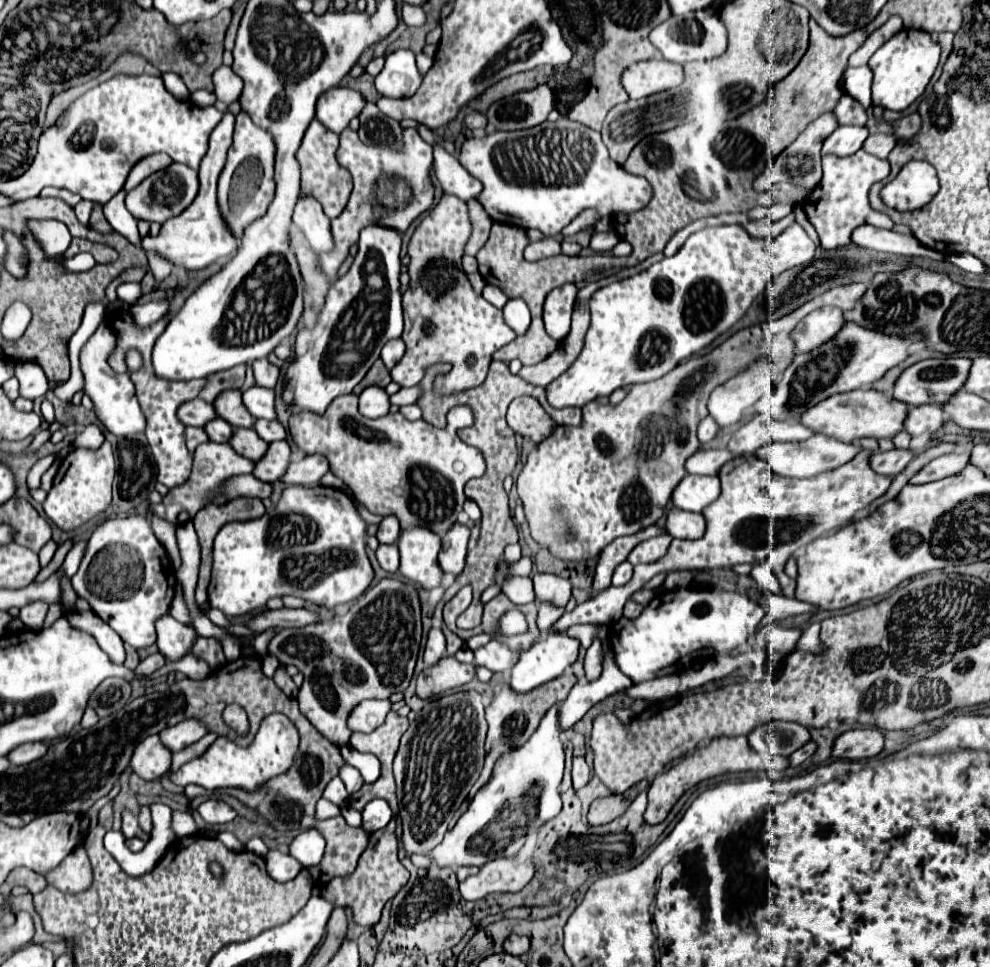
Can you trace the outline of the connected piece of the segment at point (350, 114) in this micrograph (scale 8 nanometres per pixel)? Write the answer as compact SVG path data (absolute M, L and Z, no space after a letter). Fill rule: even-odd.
M334 87L318 99L316 117L326 129L340 135L350 125L350 121L364 111L364 107L366 107L366 101L360 91Z

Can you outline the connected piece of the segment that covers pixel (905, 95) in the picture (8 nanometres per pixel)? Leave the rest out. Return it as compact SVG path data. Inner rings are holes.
M902 29L870 57L868 65L874 73L872 101L884 105L890 111L904 111L924 93L926 85L934 75L938 59L940 59L940 45L934 43L926 31Z

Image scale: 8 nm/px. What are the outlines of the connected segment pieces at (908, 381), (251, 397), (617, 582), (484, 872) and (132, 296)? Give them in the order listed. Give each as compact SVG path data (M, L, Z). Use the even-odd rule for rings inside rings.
M936 357L936 359L926 359L920 361L912 367L908 367L900 379L894 385L894 399L910 405L910 407L920 407L926 403L934 403L934 405L942 405L948 403L958 389L962 389L962 385L968 379L972 361L970 359L950 359L950 357Z
M252 387L246 393L242 393L242 401L246 409L256 417L256 419L268 419L274 421L276 417L276 405L274 405L274 391L264 389L264 387Z
M624 561L624 563L622 563L622 565L618 565L618 569L614 571L612 585L614 585L614 587L626 585L626 583L632 579L632 573L634 573L634 567L630 567L630 563L628 563L628 561Z
M500 857L480 867L478 875L460 883L460 893L466 901L484 899L490 893L516 893L534 877L532 859Z
M124 283L118 287L118 301L126 305L136 305L136 301L142 297L142 287L140 283Z

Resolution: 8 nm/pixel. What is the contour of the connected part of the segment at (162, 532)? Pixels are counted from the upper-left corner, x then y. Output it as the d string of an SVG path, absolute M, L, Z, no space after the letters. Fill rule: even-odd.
M156 515L150 517L150 521L152 521L154 533L158 535L158 541L166 547L168 557L172 559L172 565L178 569L180 563L182 563L182 559L180 559L180 551L178 551L178 543L176 543L176 525L170 523L170 521L166 521L166 519L162 519L162 517L158 519Z

